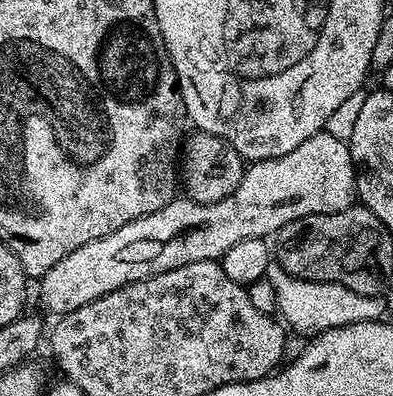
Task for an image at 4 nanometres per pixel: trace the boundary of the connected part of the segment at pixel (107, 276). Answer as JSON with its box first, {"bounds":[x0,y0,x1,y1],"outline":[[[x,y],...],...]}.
{"bounds":[38,129,355,317],"outline":[[[325,129],[317,131],[315,135],[308,137],[308,141],[296,145],[292,153],[284,153],[284,157],[251,162],[243,170],[240,185],[220,201],[197,203],[185,197],[176,197],[171,203],[164,205],[164,209],[156,209],[156,213],[148,213],[136,221],[128,221],[120,229],[96,241],[88,241],[88,245],[72,249],[72,253],[68,253],[64,261],[56,261],[56,265],[52,265],[48,273],[40,276],[42,288],[38,291],[38,299],[42,302],[41,310],[51,311],[54,317],[67,315],[129,283],[172,269],[180,269],[180,265],[205,259],[221,260],[222,255],[228,253],[232,245],[247,241],[249,238],[265,240],[268,235],[277,236],[281,227],[306,215],[327,215],[347,211],[355,199],[354,162],[349,142],[332,137]]]}

